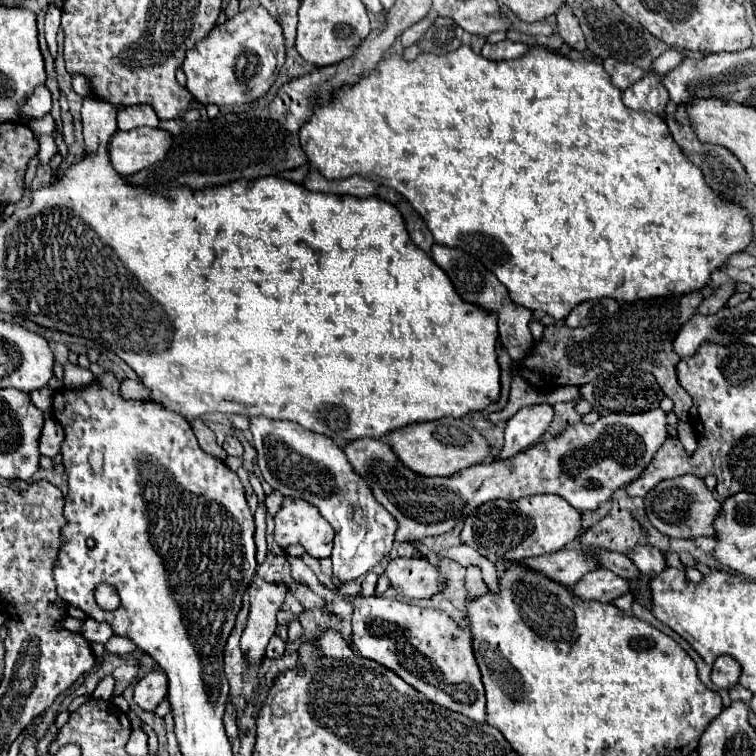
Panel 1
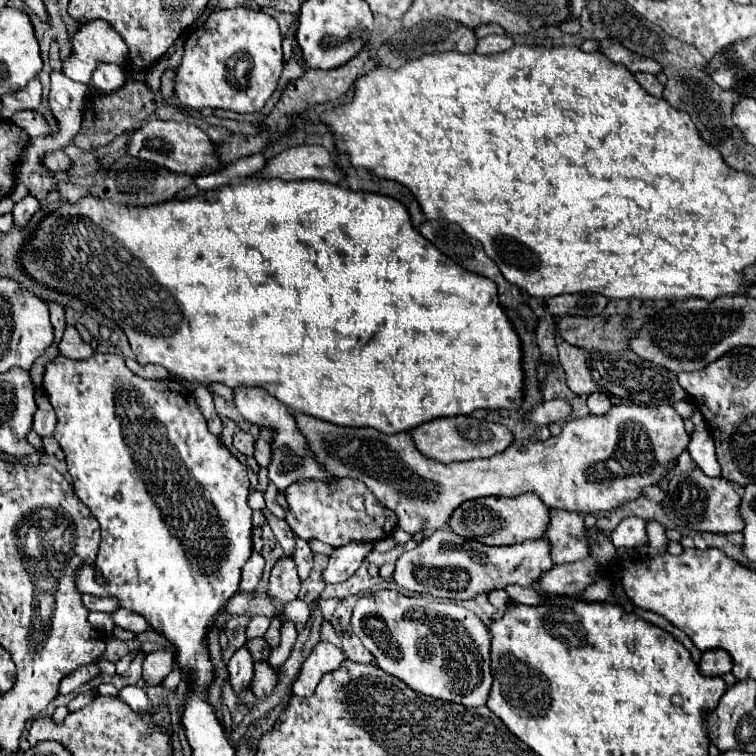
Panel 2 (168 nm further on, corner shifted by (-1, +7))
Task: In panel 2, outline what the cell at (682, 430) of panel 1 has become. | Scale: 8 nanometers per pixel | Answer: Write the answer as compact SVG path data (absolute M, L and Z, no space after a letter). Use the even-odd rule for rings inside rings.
M695 469L687 475L673 473L667 483L667 499L661 503L669 519L677 527L691 531L711 531L711 533L741 533L745 529L743 517L739 513L741 493L727 479L711 479L701 469Z

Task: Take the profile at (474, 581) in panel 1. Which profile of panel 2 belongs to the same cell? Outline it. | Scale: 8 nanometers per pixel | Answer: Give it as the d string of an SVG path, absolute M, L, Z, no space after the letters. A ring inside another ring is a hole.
M495 589L488 594L489 602L497 609L495 618L498 619L505 613L508 606L511 604L512 599L503 589Z

